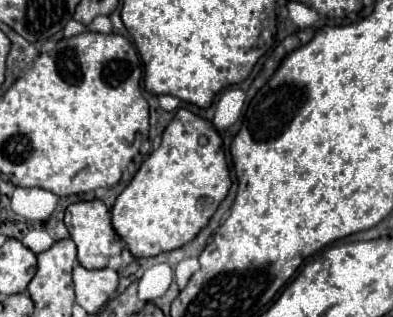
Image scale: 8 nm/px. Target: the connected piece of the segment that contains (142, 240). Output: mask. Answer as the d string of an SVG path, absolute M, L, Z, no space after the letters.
M181 108L163 132L161 146L141 164L131 184L111 208L115 234L135 258L171 252L191 242L207 226L231 188L221 138L211 122Z

